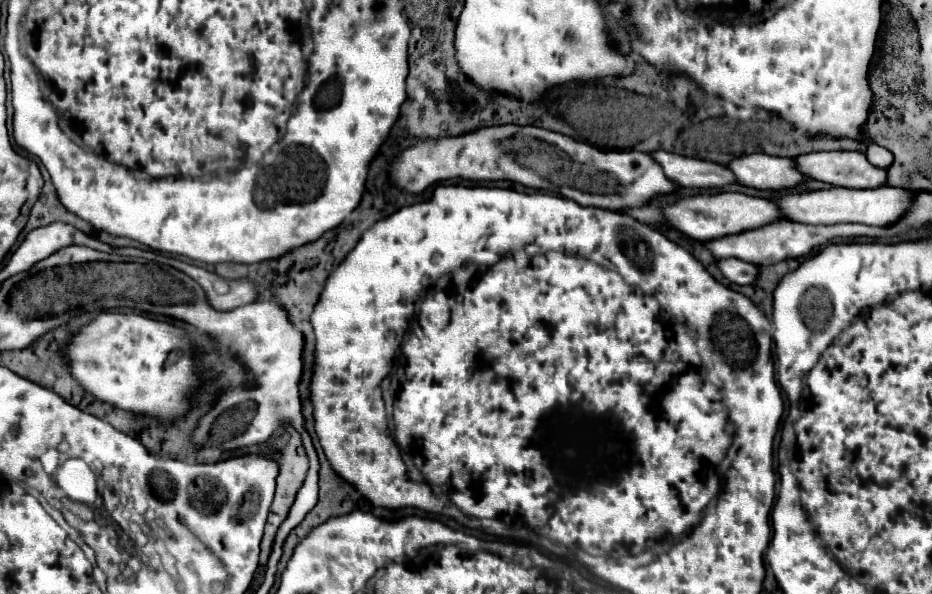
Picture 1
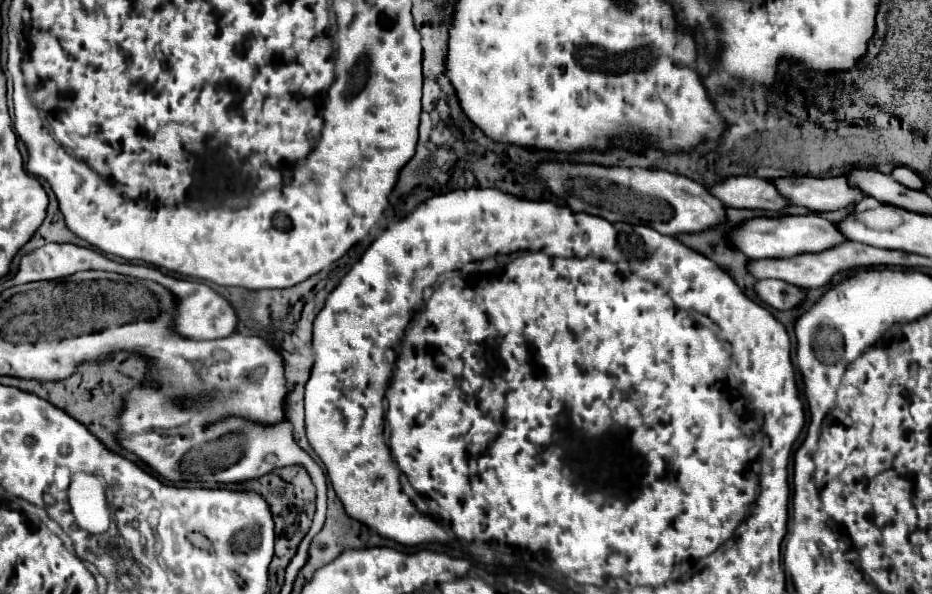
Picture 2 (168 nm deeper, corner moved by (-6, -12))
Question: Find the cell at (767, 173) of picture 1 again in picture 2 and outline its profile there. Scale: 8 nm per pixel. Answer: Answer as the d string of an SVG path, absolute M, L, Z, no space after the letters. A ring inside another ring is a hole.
M800 176L800 178L778 178L774 180L776 188L798 206L806 206L816 212L828 212L828 210L842 210L848 206L858 204L864 196L856 186L848 184L846 176L838 178L812 178L812 176Z

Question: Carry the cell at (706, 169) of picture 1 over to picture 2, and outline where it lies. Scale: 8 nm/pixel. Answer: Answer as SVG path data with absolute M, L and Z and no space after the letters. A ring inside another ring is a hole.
M734 176L710 188L714 196L718 196L728 208L750 208L750 210L766 210L780 212L790 202L776 190L772 180L764 178L748 178Z

